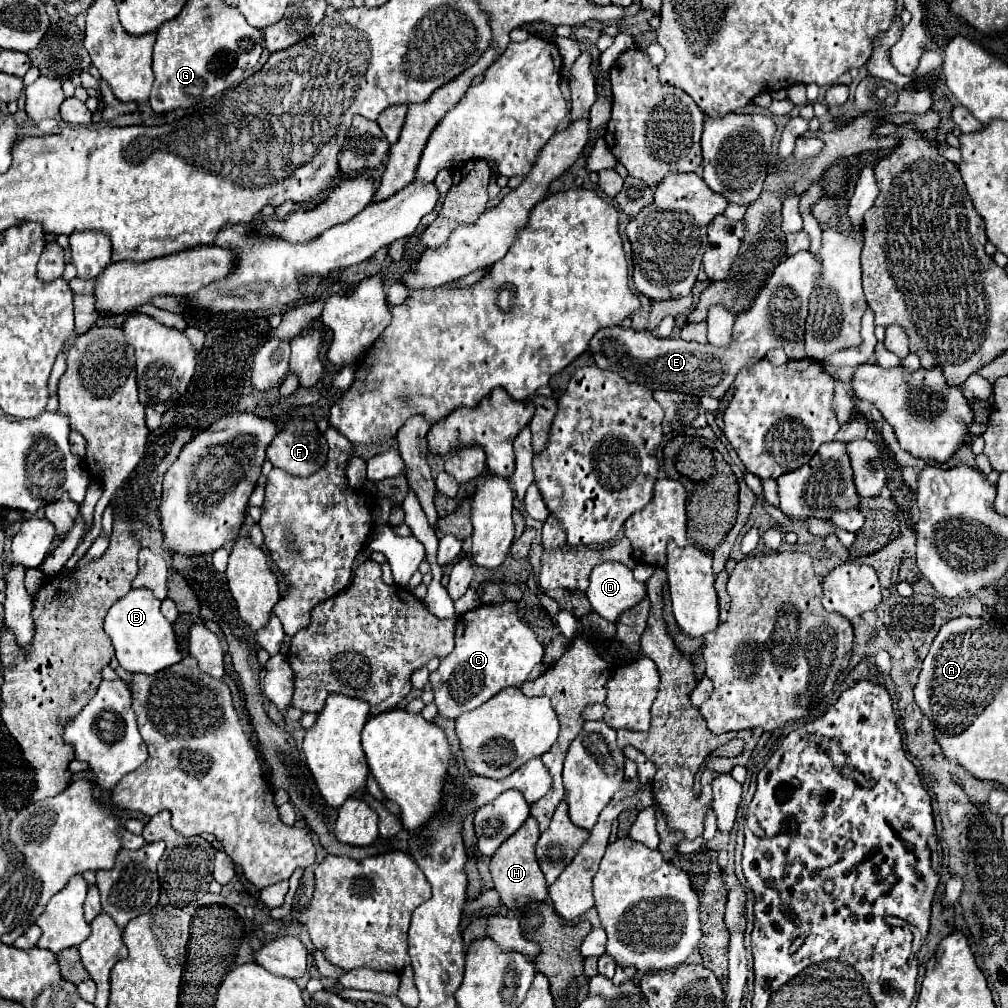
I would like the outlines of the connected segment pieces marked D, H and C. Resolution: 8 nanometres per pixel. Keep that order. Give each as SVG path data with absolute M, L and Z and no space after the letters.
M604 562L592 568L586 596L596 614L616 622L624 610L636 606L646 596L646 586L636 582L624 564Z
M530 816L522 824L520 832L516 832L516 836L512 836L512 840L506 840L500 846L500 852L496 856L492 856L490 872L492 872L494 888L498 890L502 902L508 910L516 910L516 908L520 908L532 900L544 900L548 896L544 874L542 874L542 870L536 862L536 856L534 856L534 846L536 846L538 836L540 836L540 830L538 830L536 818Z
M514 602L484 604L462 614L456 620L454 650L442 658L438 670L430 674L438 714L444 718L458 718L488 702L502 688L520 686L534 666L542 662L542 654L544 648L538 642L538 636L518 618Z

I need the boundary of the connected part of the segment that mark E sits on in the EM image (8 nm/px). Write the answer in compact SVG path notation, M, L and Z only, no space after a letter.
M798 252L782 260L768 284L760 290L752 308L736 318L734 340L728 348L686 342L682 338L656 338L648 330L636 332L616 326L604 328L592 336L592 358L598 368L618 372L630 382L644 384L650 390L678 390L694 396L722 398L732 386L736 372L756 360L762 360L772 348L784 348L792 360L806 358L804 320L808 316L808 298L820 278L820 262L812 252Z

